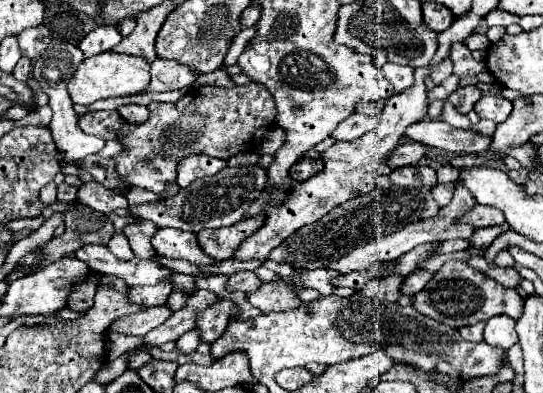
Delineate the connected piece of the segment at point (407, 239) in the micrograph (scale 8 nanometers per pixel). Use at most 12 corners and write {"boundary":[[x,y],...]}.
{"boundary":[[462,179],[436,217],[356,247],[328,267],[364,271],[394,261],[422,243],[466,239],[460,223],[476,205]]}

